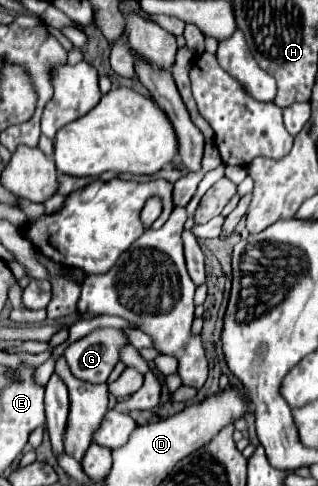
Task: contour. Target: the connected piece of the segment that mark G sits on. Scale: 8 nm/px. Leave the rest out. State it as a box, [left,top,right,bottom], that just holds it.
[63,330,127,384]

